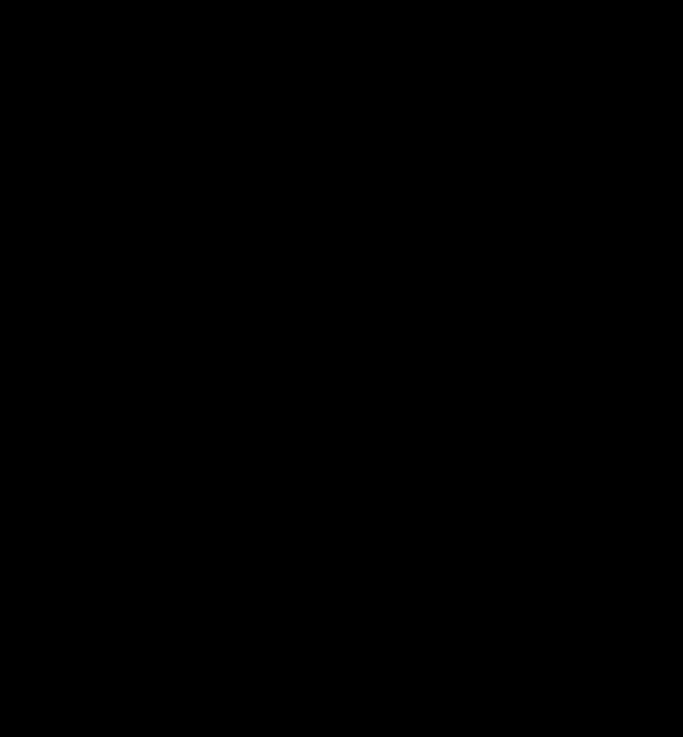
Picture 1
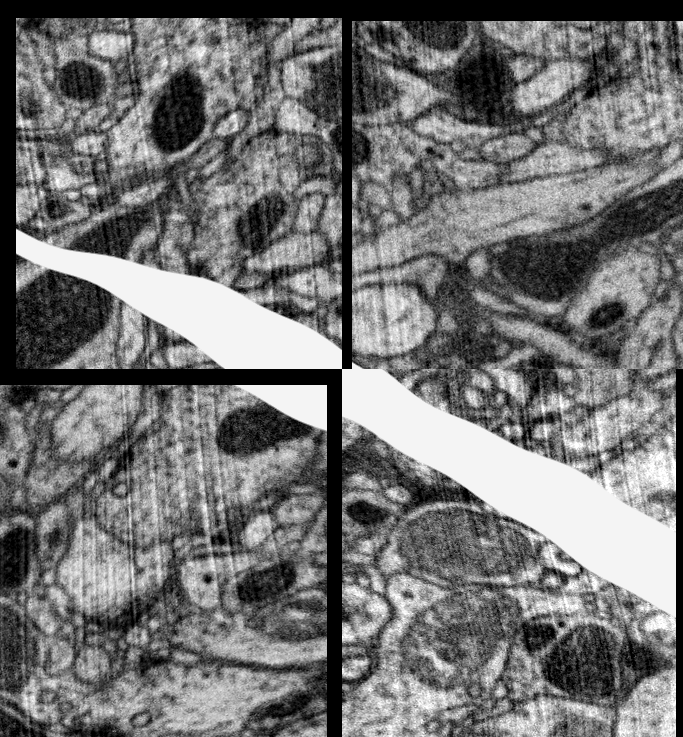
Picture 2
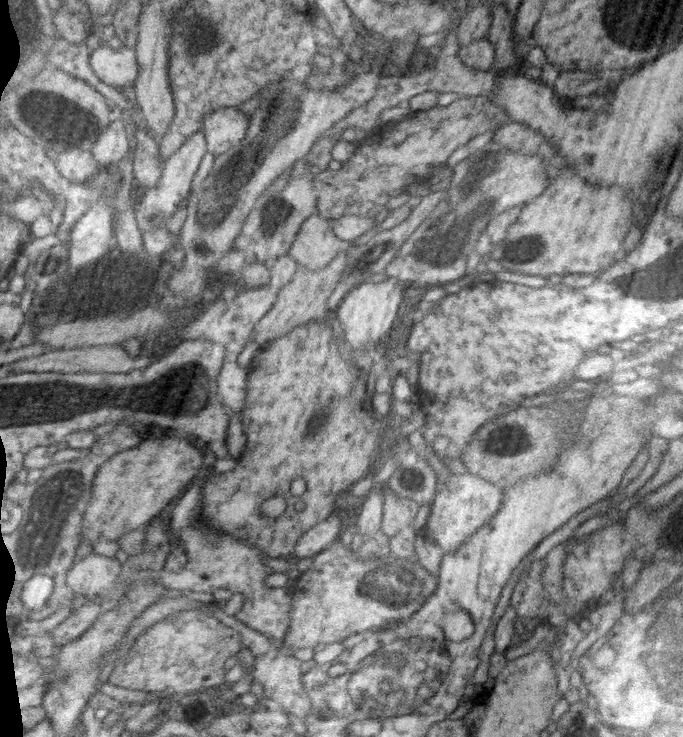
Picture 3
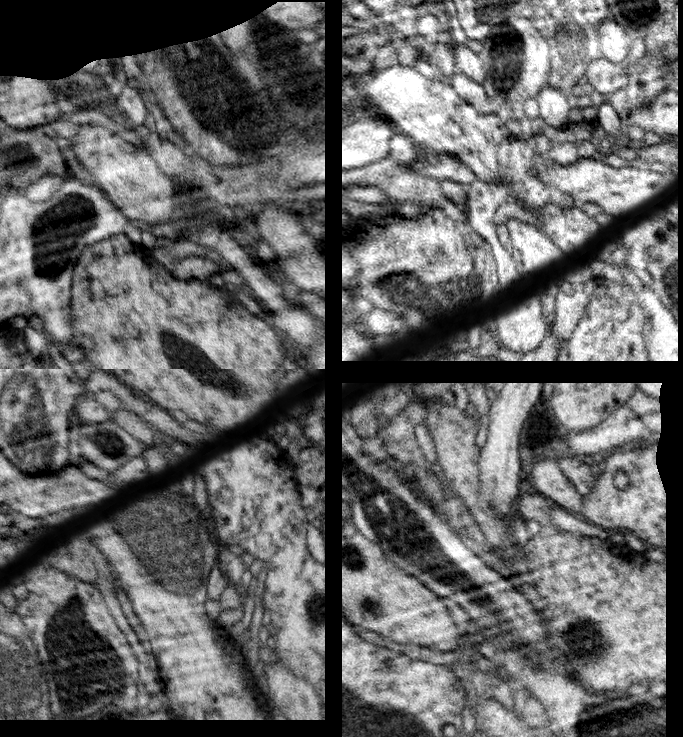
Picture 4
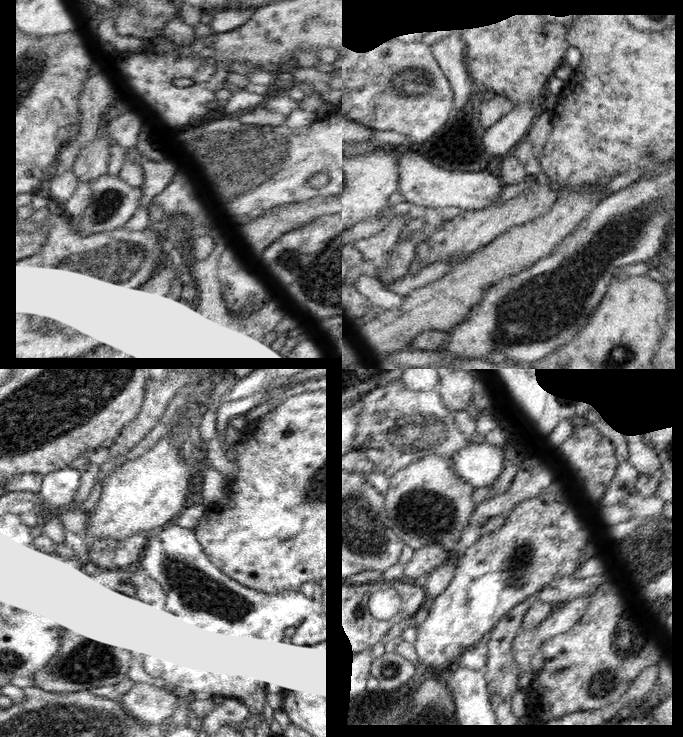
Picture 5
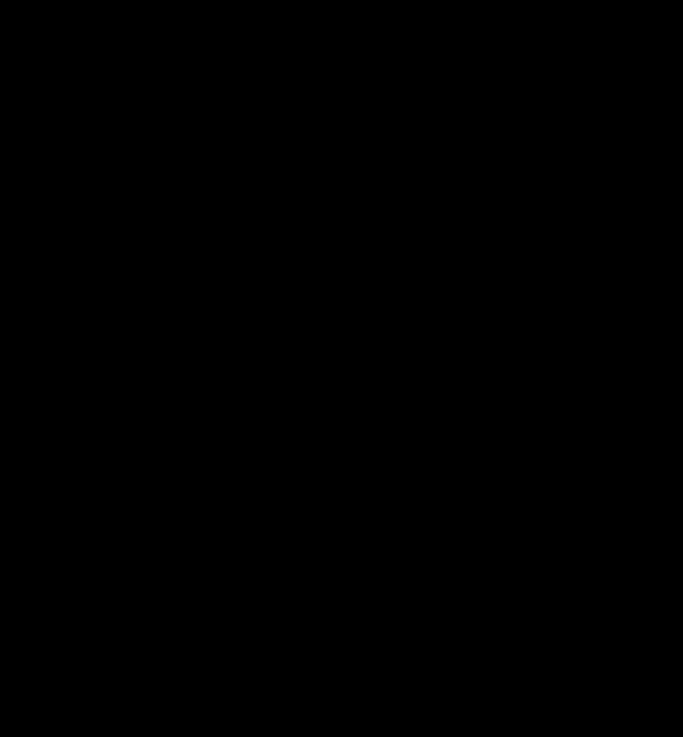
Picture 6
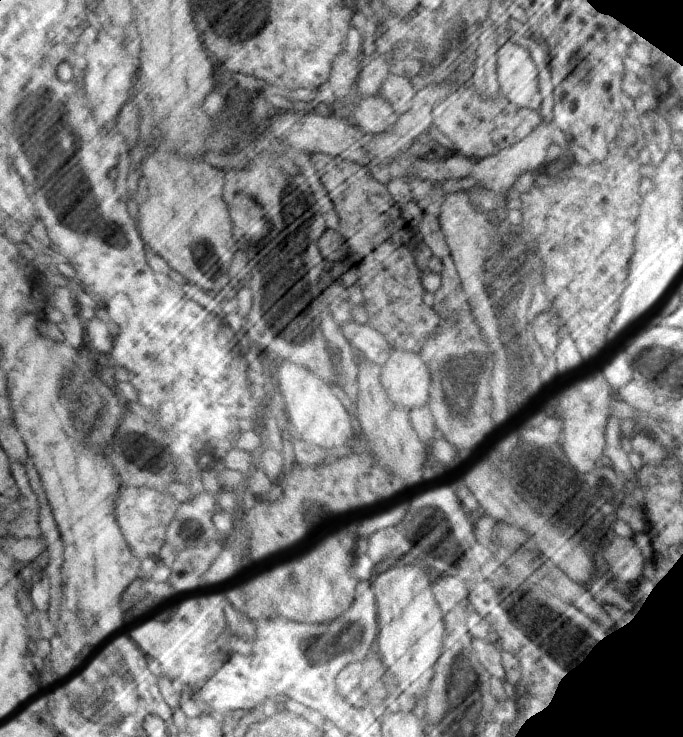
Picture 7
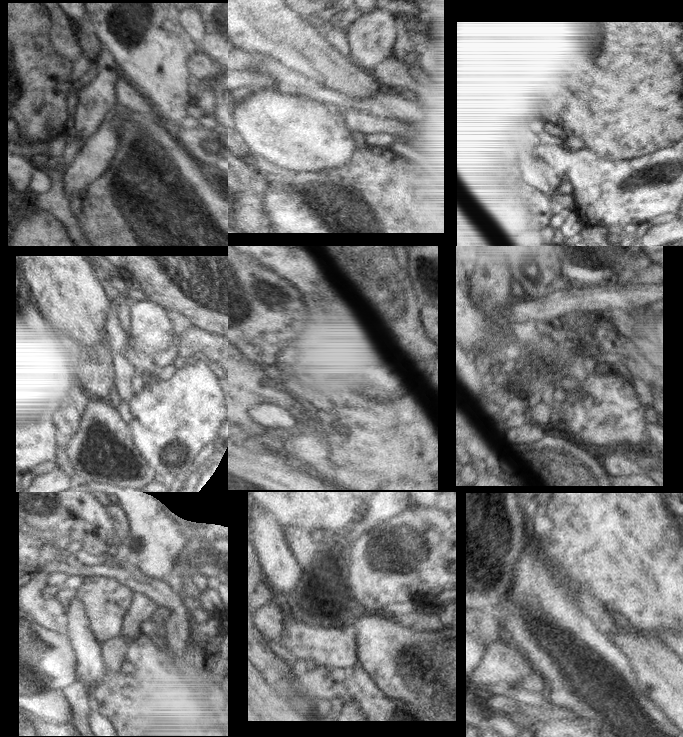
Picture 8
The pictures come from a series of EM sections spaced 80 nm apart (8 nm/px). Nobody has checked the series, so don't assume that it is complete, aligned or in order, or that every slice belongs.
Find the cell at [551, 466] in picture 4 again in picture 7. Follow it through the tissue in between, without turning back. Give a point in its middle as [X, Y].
[373, 114]

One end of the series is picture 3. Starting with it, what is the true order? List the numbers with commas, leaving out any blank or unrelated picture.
3, 7, 4, 5, 8, 2

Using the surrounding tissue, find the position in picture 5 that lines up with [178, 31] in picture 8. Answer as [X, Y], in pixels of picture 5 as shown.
[470, 554]

